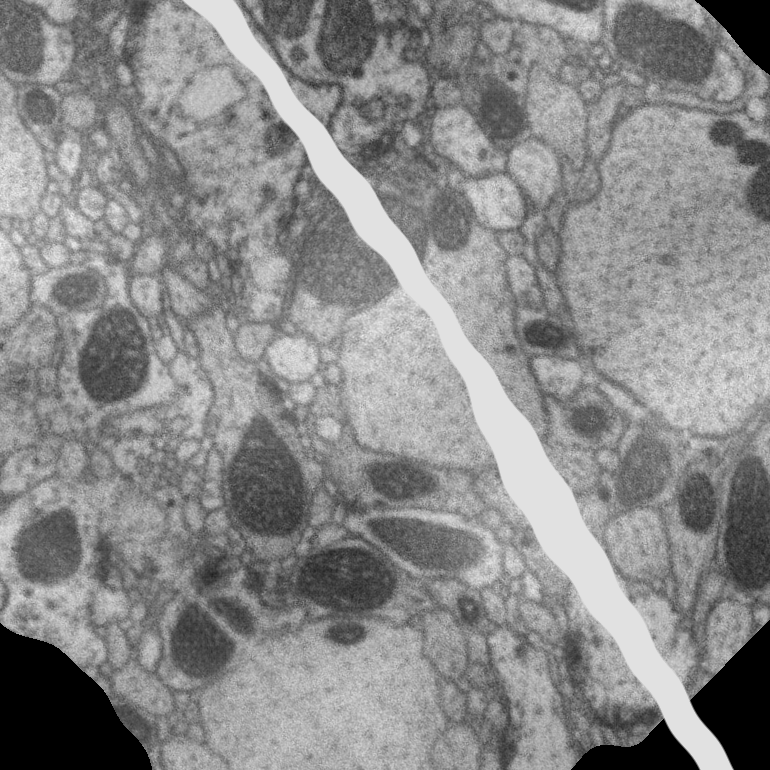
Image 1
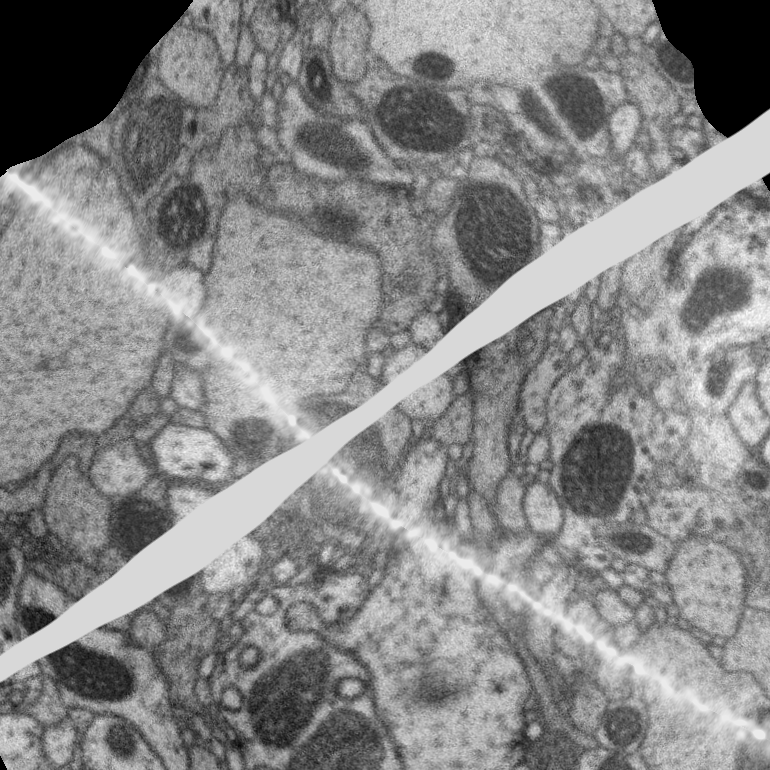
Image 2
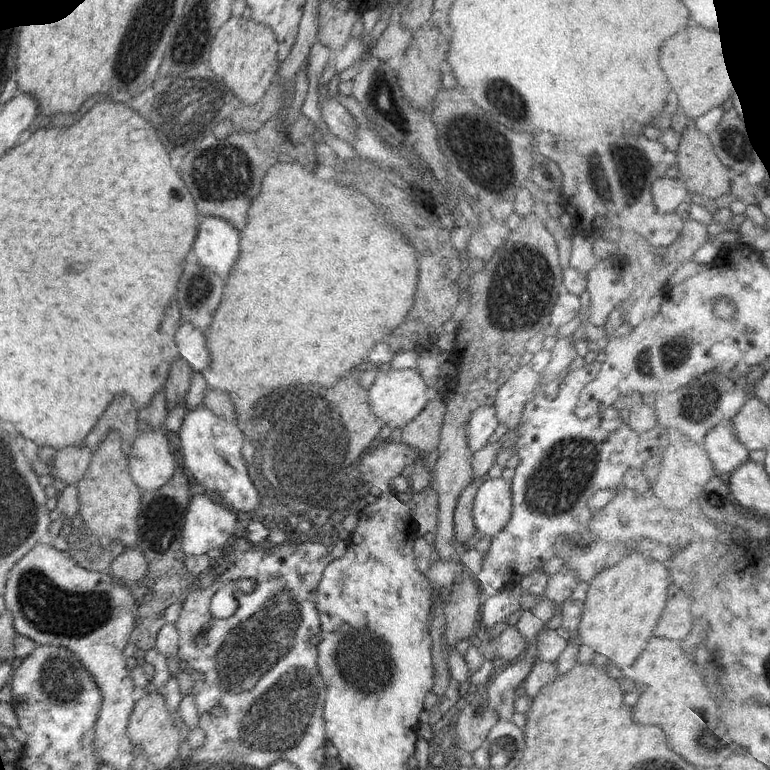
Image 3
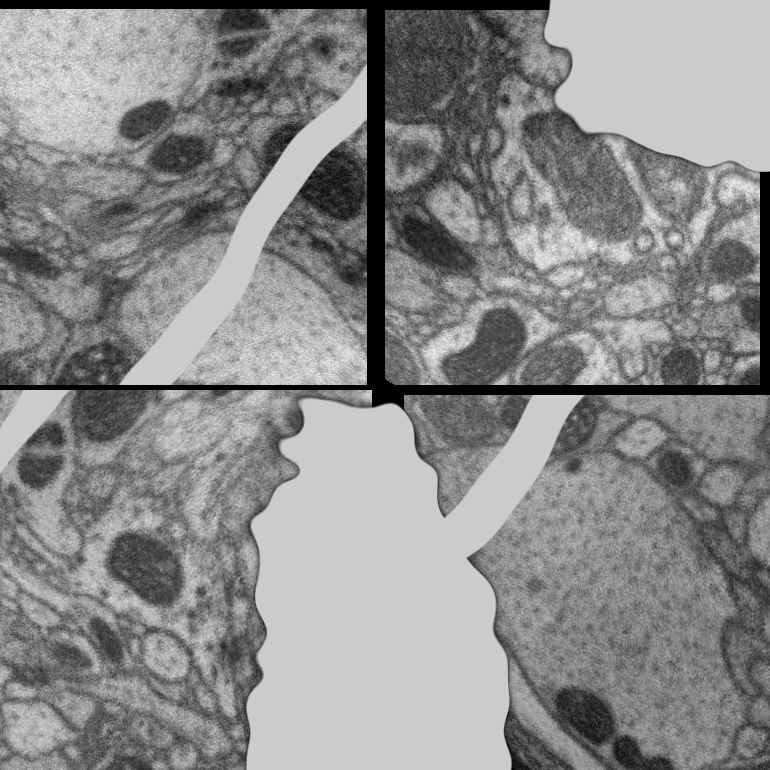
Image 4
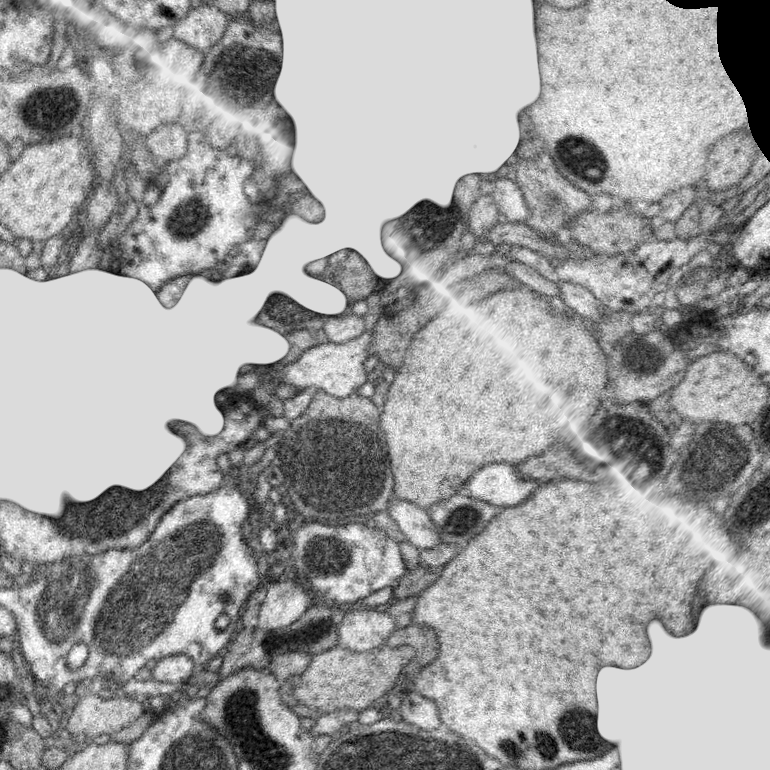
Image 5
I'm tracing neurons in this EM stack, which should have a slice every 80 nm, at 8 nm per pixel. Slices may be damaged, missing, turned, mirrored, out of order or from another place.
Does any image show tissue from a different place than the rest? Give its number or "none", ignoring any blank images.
none

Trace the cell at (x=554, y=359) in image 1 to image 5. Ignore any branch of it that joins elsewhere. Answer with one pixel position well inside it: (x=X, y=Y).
(x=498, y=484)

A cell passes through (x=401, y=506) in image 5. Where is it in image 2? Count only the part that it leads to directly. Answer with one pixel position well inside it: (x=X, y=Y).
(x=186, y=393)

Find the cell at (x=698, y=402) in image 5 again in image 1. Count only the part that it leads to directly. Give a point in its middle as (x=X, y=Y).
(x=635, y=542)

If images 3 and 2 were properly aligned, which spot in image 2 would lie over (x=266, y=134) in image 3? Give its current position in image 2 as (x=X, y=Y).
(x=220, y=159)

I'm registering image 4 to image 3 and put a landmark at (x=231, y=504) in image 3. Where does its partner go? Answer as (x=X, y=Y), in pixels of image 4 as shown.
(x=429, y=160)

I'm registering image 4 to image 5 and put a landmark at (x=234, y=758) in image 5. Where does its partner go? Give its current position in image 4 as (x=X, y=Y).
(x=508, y=368)

